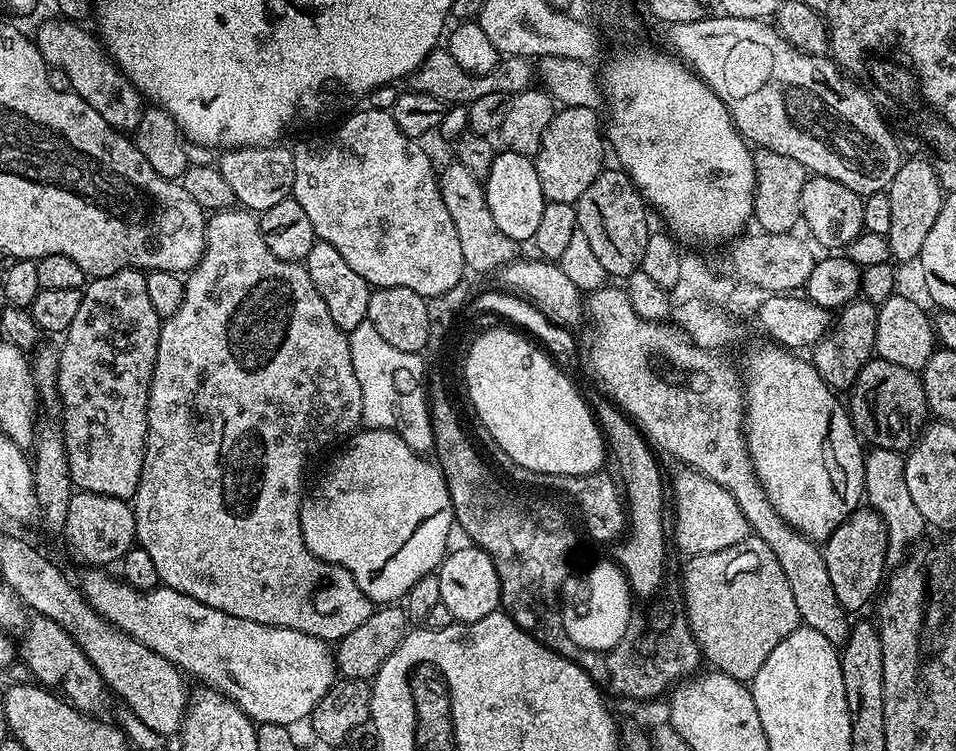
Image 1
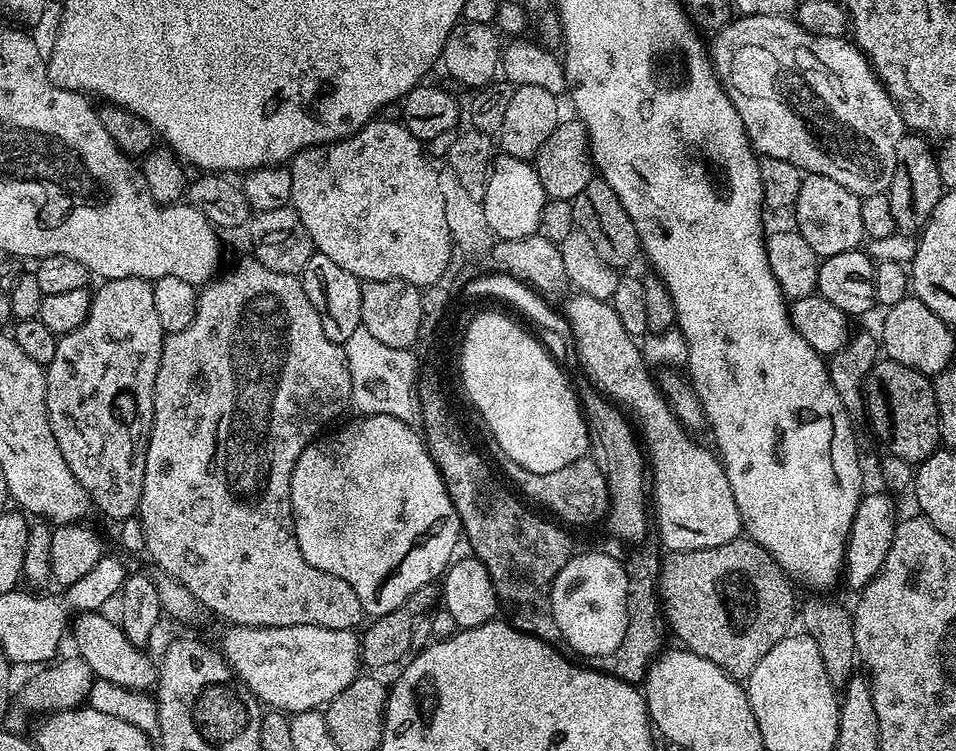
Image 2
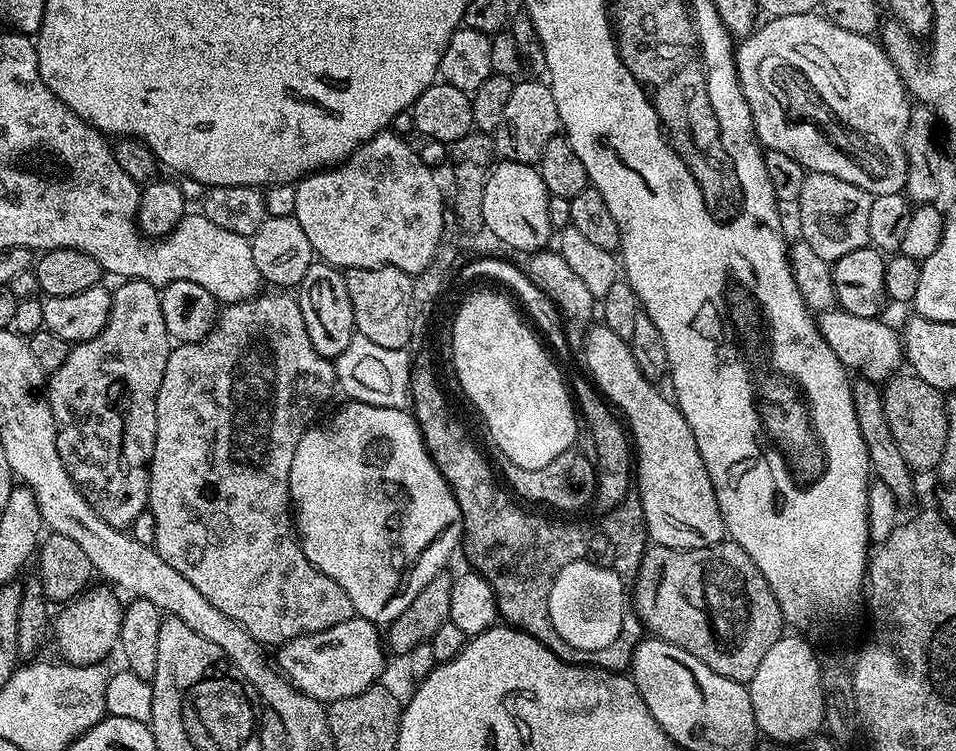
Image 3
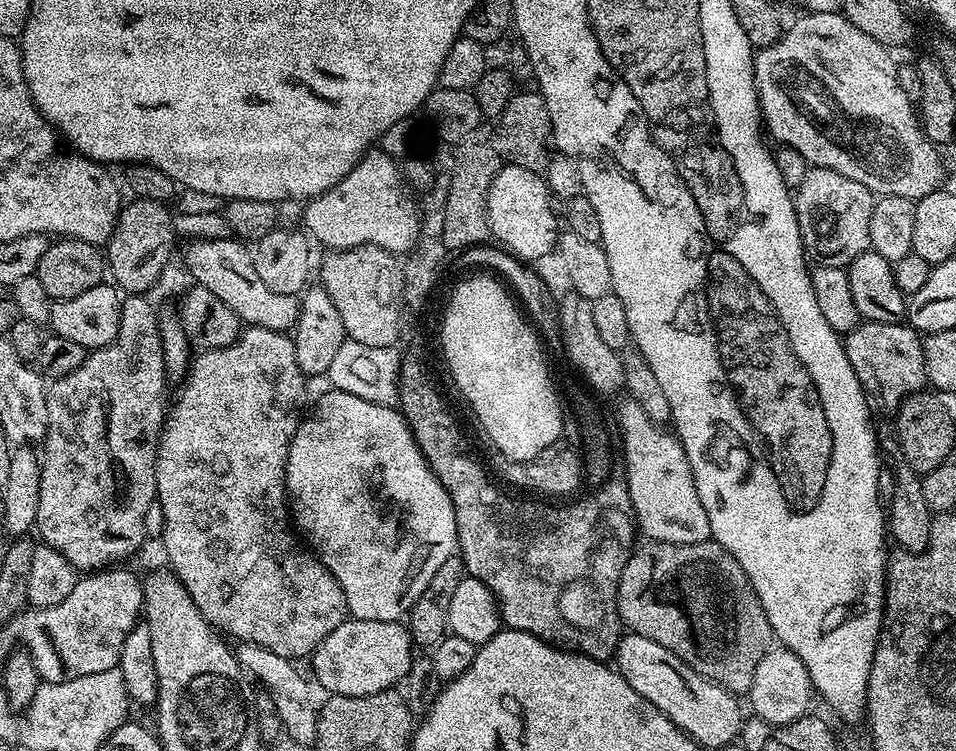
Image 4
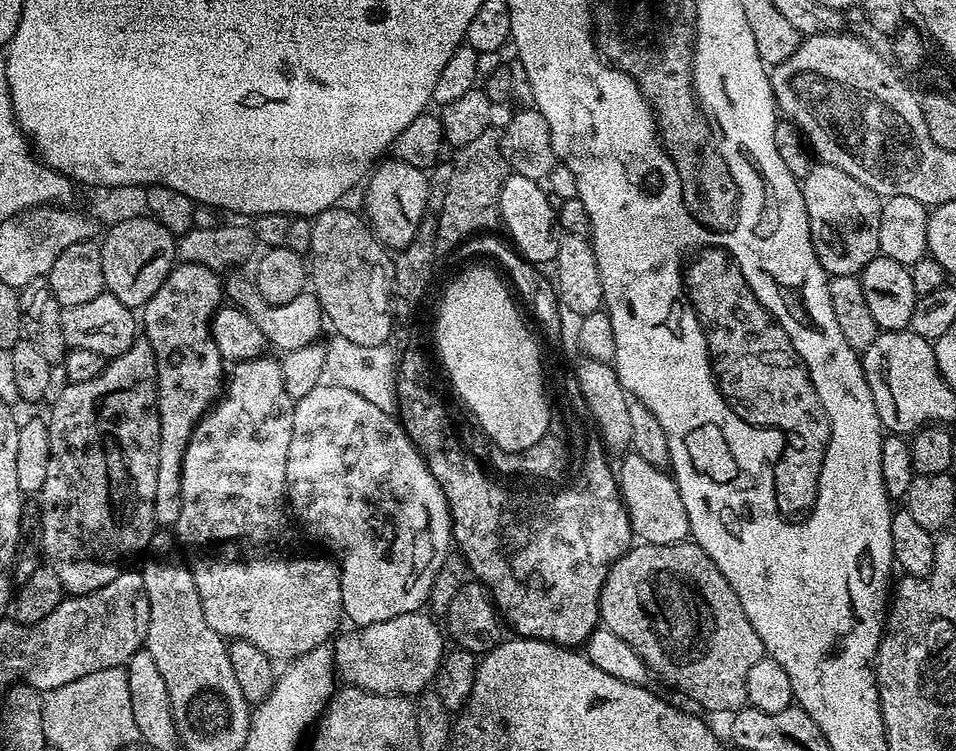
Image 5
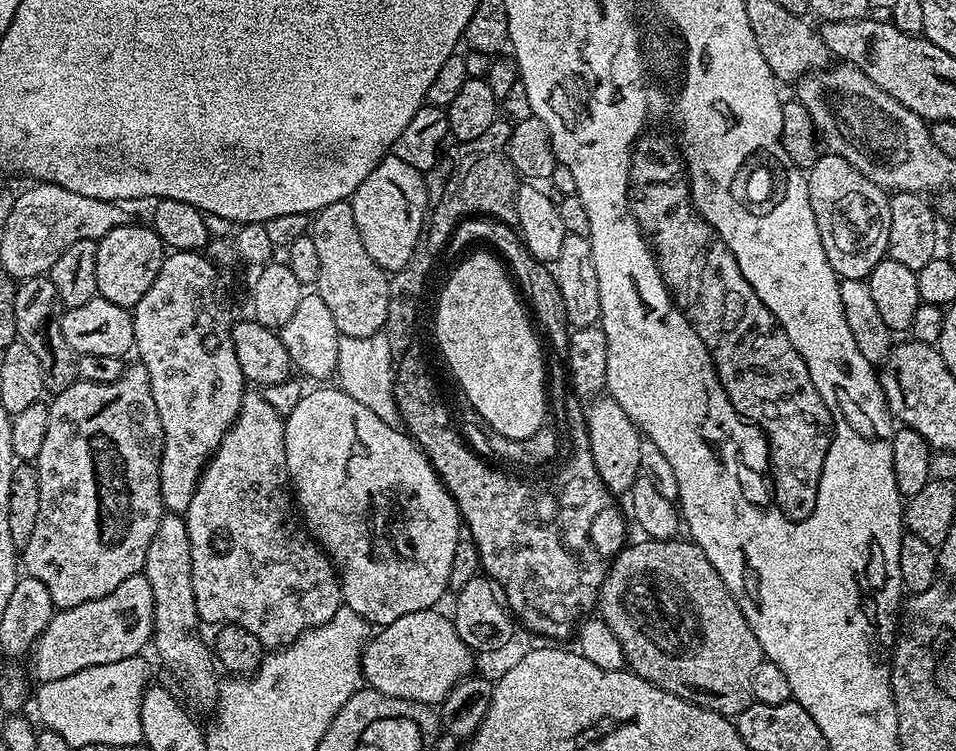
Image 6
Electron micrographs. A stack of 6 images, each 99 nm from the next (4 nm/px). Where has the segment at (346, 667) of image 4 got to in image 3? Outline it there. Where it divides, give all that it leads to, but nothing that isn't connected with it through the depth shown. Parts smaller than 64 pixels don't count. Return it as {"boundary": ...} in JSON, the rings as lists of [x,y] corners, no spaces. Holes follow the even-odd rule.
{"boundary":[[[353,615],[352,619],[346,622],[338,622],[338,626],[330,626],[330,630],[294,638],[290,642],[279,645],[277,652],[280,653],[274,656],[275,667],[298,692],[321,702],[331,702],[350,698],[354,694],[362,694],[379,681],[386,663],[386,644],[382,639],[381,629],[358,615]]]}

